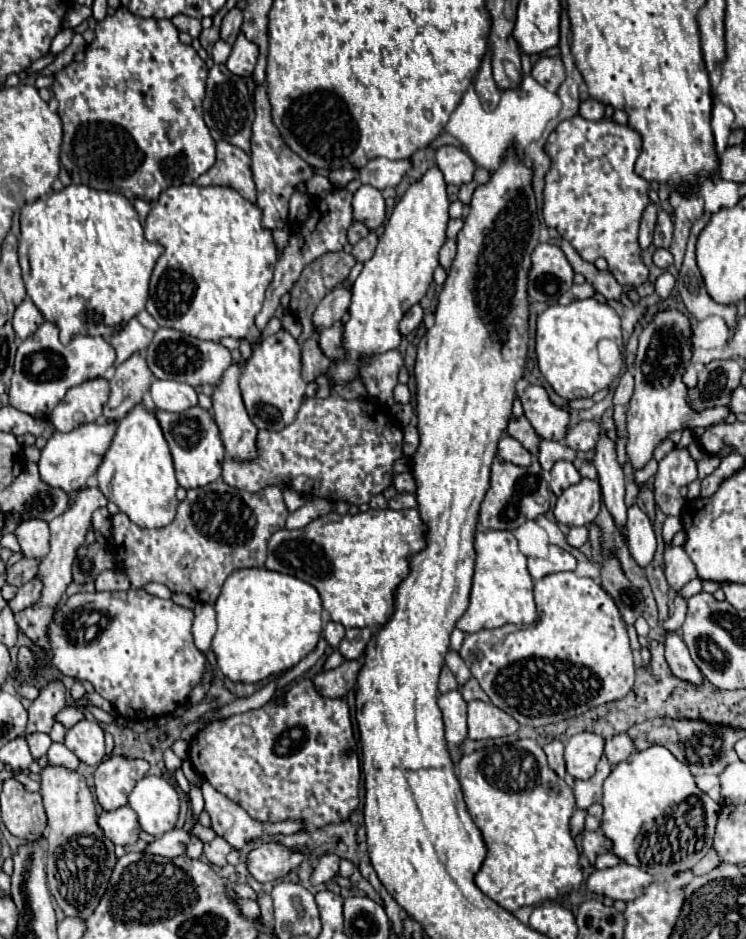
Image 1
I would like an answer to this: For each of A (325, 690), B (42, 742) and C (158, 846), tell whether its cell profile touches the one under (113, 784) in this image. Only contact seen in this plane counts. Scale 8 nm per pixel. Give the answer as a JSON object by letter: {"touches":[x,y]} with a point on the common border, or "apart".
{"A":"apart","B":"apart","C":"apart"}

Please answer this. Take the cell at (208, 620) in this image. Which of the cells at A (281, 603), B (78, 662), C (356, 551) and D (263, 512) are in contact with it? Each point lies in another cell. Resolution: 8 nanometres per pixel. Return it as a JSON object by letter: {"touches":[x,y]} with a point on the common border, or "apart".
{"A":{"touches":[217,626]},"B":{"touches":[193,636]},"C":"apart","D":{"touches":[205,602]}}

